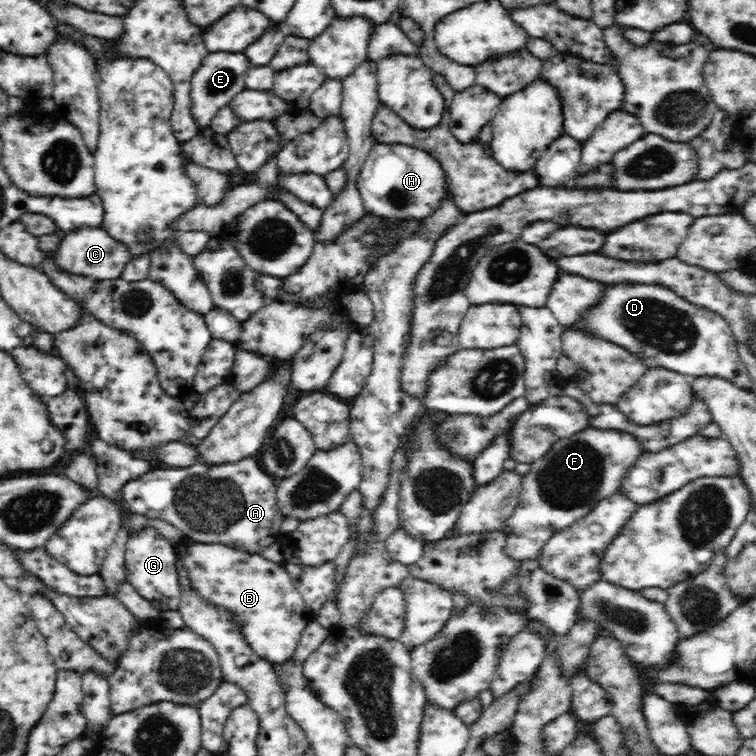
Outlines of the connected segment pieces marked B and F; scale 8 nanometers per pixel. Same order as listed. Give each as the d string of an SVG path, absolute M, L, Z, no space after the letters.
M194 541L187 553L178 557L189 580L189 588L204 602L229 612L229 620L237 626L241 638L261 659L277 665L293 658L302 630L314 620L314 613L305 604L285 568L258 553L248 553L222 543Z
M596 428L578 432L574 437L566 437L558 440L552 448L538 460L531 463L531 469L522 478L522 490L520 492L518 506L507 518L503 527L506 537L504 552L514 560L537 559L542 552L542 547L555 532L578 522L584 518L603 498L619 492L620 483L624 475L632 468L636 458L640 456L640 444L636 444L636 438L628 432L600 432Z

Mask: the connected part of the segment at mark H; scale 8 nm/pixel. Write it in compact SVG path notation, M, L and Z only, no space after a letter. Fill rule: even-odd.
M375 141L357 176L364 208L388 220L424 219L440 208L446 196L446 173L426 149Z

